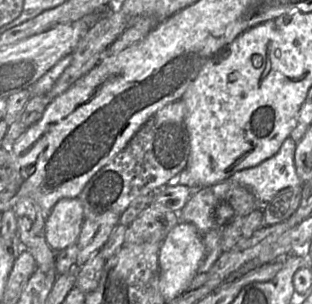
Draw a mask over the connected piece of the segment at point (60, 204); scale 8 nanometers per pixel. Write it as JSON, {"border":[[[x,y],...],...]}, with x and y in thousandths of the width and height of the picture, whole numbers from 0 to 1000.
{"border":[[[250,648],[186,658],[144,730],[147,793],[163,819],[189,829],[244,803],[269,720]]]}

